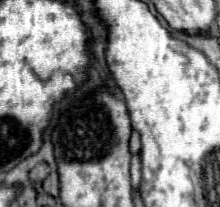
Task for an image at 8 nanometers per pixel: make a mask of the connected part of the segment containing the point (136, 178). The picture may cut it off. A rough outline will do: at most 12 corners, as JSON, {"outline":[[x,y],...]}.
{"outline":[[141,156],[131,158],[131,184],[139,188],[141,182]]}

